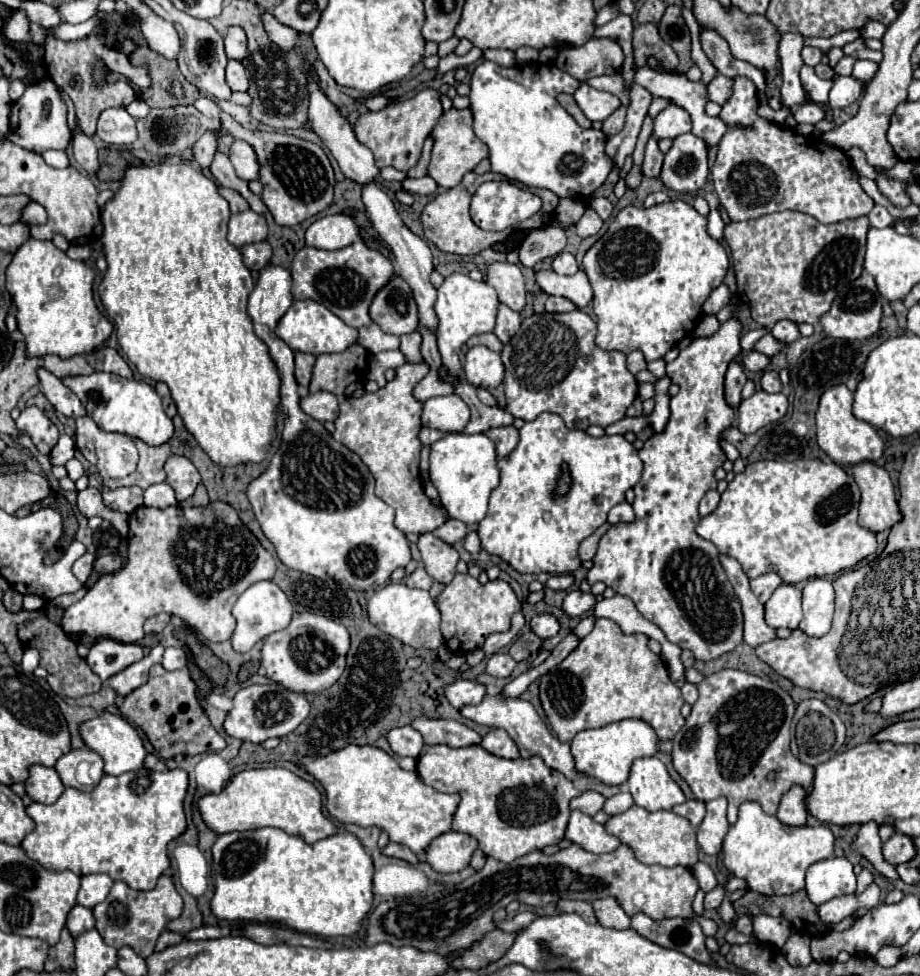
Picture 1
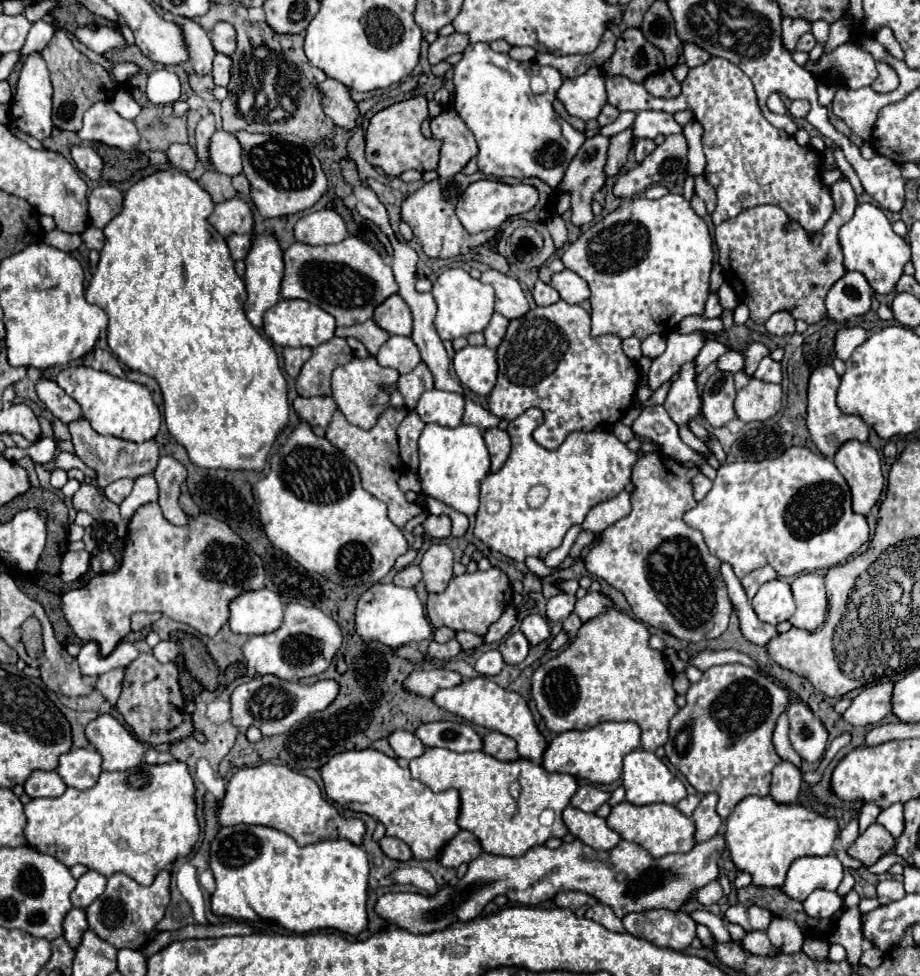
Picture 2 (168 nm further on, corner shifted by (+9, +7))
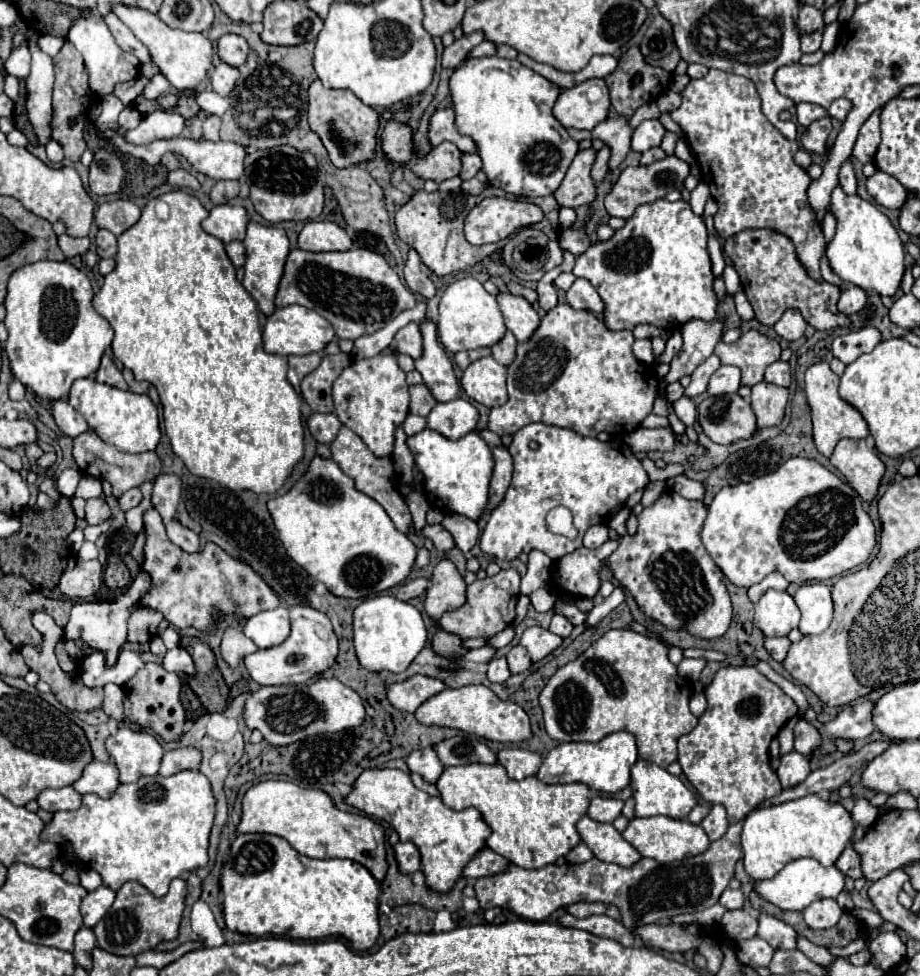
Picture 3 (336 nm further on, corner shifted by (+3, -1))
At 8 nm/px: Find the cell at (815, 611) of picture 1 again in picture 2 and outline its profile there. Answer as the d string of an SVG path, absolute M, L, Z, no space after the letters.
M816 573L798 575L792 581L792 593L796 601L796 613L790 617L790 623L808 631L818 629L824 623L826 613L824 577Z

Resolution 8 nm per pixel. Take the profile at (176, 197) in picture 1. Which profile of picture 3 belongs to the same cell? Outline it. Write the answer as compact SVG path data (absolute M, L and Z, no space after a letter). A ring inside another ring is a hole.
M182 189L170 191L170 193L166 193L166 195L162 195L162 197L156 197L156 199L150 199L150 201L146 203L146 207L142 209L142 215L140 215L138 223L136 223L136 225L132 225L130 229L126 229L126 231L118 237L116 267L114 267L114 271L112 271L112 273L108 273L108 275L104 277L104 285L102 285L102 287L100 287L100 291L94 295L94 301L92 301L92 303L94 303L94 309L96 309L102 317L106 317L106 319L110 321L112 329L114 329L114 341L112 341L112 351L114 351L114 357L116 357L118 361L122 361L122 365L124 365L124 367L128 367L128 369L134 373L134 379L136 379L136 381L148 381L148 383L152 383L152 385L158 389L158 395L160 395L160 401L162 401L162 407L164 407L164 427L166 427L166 435L170 437L172 451L174 451L174 453L176 453L176 455L184 461L184 465L188 467L188 471L190 471L192 475L196 475L196 477L214 479L214 481L218 481L218 483L222 483L224 487L234 489L234 491L240 491L240 489L250 489L250 491L254 491L254 493L276 493L276 491L284 485L284 481L286 481L286 477L290 475L292 467L294 467L294 465L302 459L302 455L304 455L304 429L302 429L302 421L300 421L300 397L298 397L298 393L294 391L294 387L292 387L292 385L288 383L288 379L286 379L286 373L288 373L288 359L286 359L286 357L282 357L282 355L272 355L272 353L266 353L266 351L264 351L264 347L262 347L262 329L260 329L260 319L258 319L258 307L256 307L256 303L254 303L252 295L250 295L250 293L242 287L242 283L236 279L236 269L234 269L232 261L228 259L228 255L226 255L226 251L224 251L224 243L222 243L220 239L216 239L216 237L208 235L208 233L202 229L202 221L208 217L208 211L202 207L202 203L200 203L194 195L190 195L190 193L182 191ZM156 199L162 199L162 201L168 205L168 209L170 209L168 219L158 219L158 215L156 215L156 211L154 211Z

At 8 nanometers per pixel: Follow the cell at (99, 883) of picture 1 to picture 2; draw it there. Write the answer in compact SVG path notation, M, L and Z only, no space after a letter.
M88 871L86 875L82 875L78 879L76 889L72 891L72 905L86 909L92 901L96 901L106 889L106 877L96 873L96 871Z

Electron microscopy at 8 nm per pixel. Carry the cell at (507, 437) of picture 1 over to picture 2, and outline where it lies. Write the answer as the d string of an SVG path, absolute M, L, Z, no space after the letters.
M496 427L496 429L484 431L484 441L486 441L486 447L488 447L490 457L492 457L490 473L496 473L496 471L500 471L500 467L508 459L508 453L510 453L510 437L508 437L506 431L502 431L502 429Z

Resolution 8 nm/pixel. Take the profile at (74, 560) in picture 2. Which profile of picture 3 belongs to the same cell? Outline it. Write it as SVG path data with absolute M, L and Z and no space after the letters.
M70 557L58 587L68 599L84 599L92 597L98 591L100 583L102 583L102 565L98 559L82 561L78 557Z

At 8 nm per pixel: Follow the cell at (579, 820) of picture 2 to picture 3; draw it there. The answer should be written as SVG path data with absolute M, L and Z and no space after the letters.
M582 817L576 823L576 829L582 841L600 861L630 867L640 859L640 853L628 841L624 841L612 823L598 823L590 817Z

